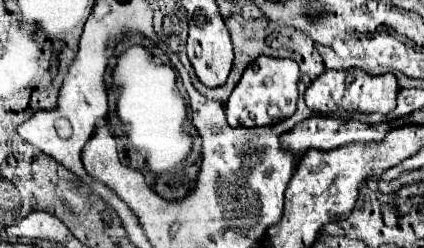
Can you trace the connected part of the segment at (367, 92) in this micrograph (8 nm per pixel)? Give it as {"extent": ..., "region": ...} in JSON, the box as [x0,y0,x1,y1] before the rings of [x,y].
{"extent":[305,68,399,114],"region":[[[349,68],[349,70],[327,70],[321,76],[317,76],[311,86],[305,92],[305,104],[317,112],[317,114],[331,114],[337,110],[345,112],[363,112],[363,114],[389,114],[395,108],[395,98],[397,98],[399,86],[397,78],[393,74],[383,74],[383,76],[369,76],[367,72],[359,68]]]}

